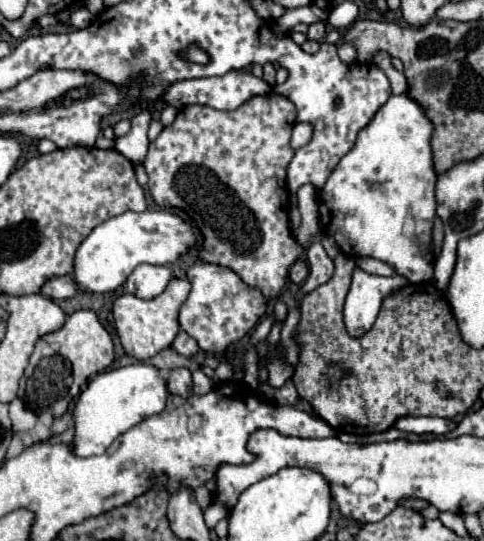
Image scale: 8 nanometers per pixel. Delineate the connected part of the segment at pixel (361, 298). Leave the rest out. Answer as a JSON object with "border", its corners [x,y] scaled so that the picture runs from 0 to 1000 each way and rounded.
{"border":[[[733,495],[729,521],[717,540],[713,569],[709,569],[713,603],[717,603],[721,621],[742,625],[754,614],[762,614],[779,591],[791,555],[841,525],[845,518],[833,510],[795,514],[795,510],[762,506],[746,495]]]}

